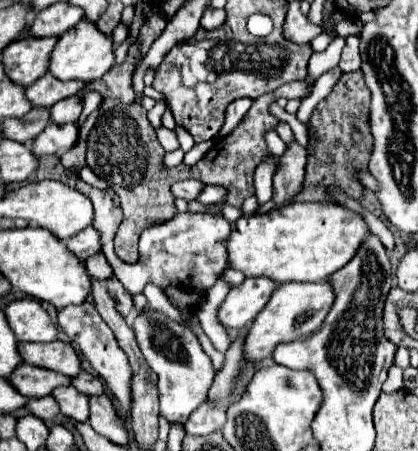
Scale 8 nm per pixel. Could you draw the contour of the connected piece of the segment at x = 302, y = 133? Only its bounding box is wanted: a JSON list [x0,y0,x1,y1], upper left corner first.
[273,102,307,146]

